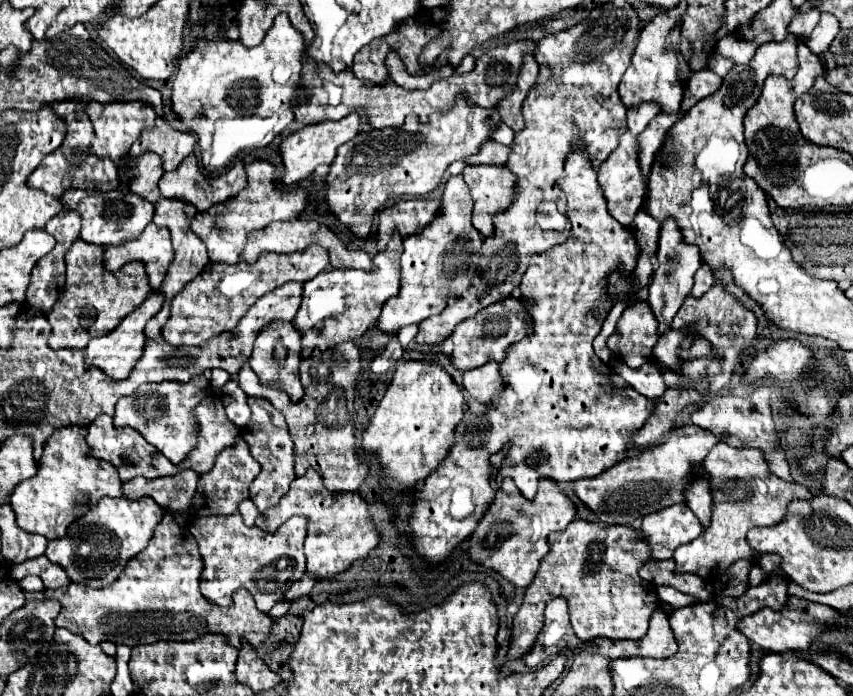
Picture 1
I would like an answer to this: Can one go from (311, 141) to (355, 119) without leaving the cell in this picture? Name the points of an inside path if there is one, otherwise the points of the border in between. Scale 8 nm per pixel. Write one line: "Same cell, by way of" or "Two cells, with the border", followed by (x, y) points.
Same cell, by way of (316, 134)

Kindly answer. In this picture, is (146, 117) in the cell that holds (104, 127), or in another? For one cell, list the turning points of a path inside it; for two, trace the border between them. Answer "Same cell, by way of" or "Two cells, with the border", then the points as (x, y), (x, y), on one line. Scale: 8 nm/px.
Same cell, by way of (117, 127), (119, 113)

